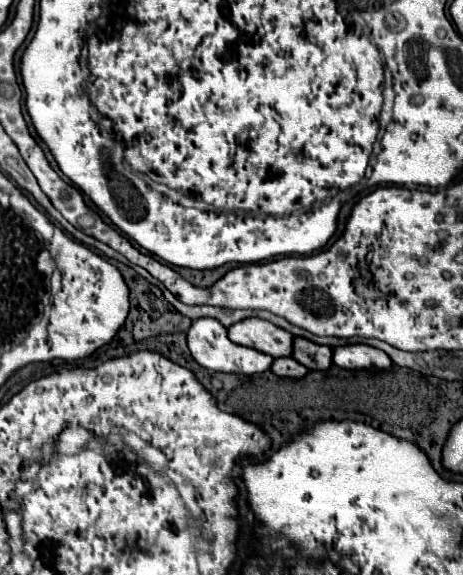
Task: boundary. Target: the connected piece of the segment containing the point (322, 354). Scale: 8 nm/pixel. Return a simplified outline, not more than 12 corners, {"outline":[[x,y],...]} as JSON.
{"outline":[[293,338],[293,354],[309,370],[331,366],[331,348]]}

